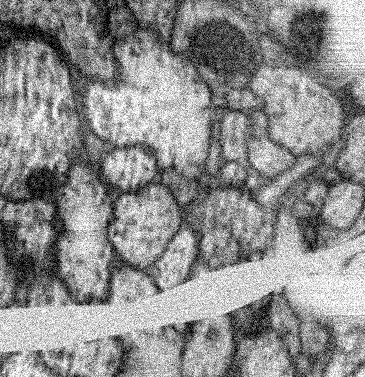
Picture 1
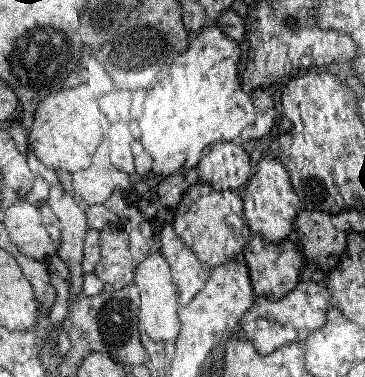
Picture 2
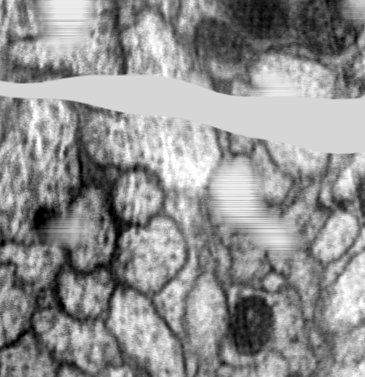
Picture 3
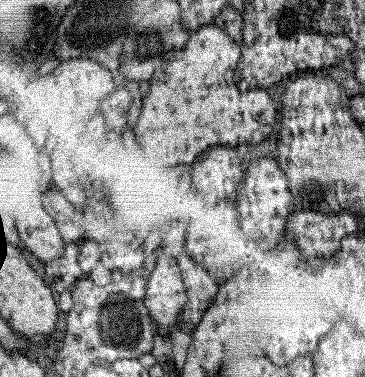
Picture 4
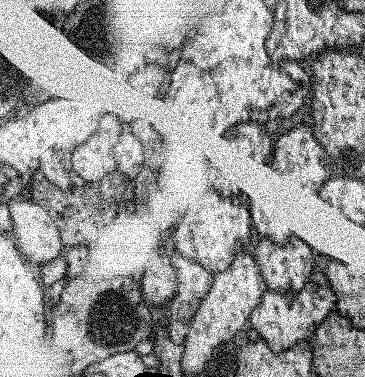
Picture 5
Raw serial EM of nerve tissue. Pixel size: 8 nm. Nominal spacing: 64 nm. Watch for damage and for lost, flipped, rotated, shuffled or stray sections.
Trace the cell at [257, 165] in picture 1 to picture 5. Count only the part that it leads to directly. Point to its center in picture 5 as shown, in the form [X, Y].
[93, 160]

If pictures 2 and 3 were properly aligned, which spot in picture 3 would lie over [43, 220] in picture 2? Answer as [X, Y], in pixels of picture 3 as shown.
[323, 224]

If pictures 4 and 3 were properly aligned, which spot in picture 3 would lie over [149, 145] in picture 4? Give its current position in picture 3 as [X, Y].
[206, 165]

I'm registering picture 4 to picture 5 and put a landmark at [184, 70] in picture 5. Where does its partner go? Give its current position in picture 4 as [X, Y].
[153, 95]

